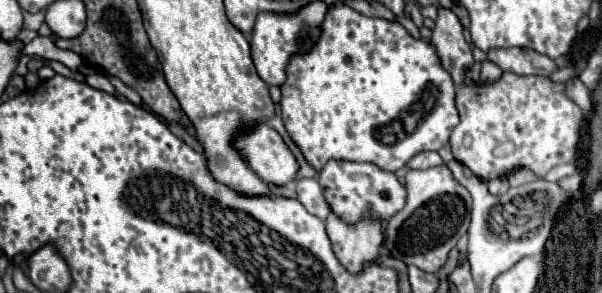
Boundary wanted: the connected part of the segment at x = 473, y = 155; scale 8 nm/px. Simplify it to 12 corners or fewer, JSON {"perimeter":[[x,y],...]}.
{"perimeter":[[548,77],[456,91],[452,153],[484,181],[568,163],[584,113]]}

